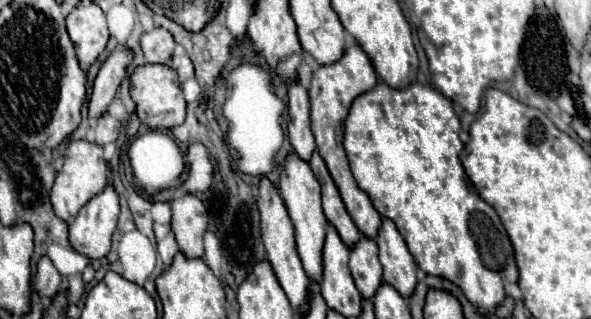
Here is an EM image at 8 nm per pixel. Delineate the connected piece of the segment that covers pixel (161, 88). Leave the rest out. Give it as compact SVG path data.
M145 64L131 76L131 98L137 104L139 120L149 128L175 128L185 120L185 98L175 70L163 64Z

